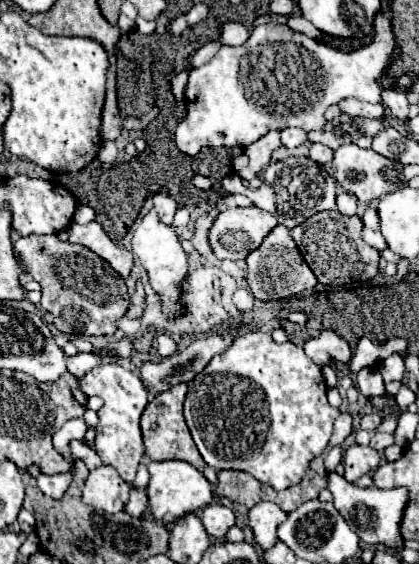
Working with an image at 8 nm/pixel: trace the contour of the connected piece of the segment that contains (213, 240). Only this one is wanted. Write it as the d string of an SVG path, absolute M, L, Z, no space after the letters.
M256 206L228 208L218 214L210 228L210 246L220 260L242 260L262 244L276 224L278 222L270 212Z

